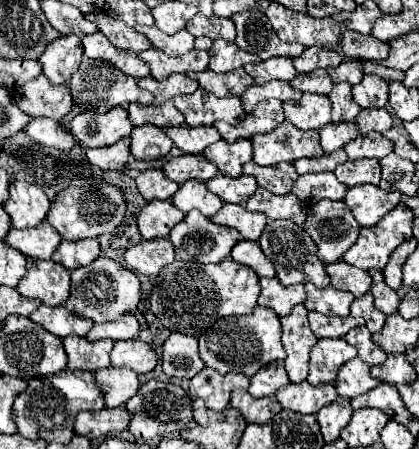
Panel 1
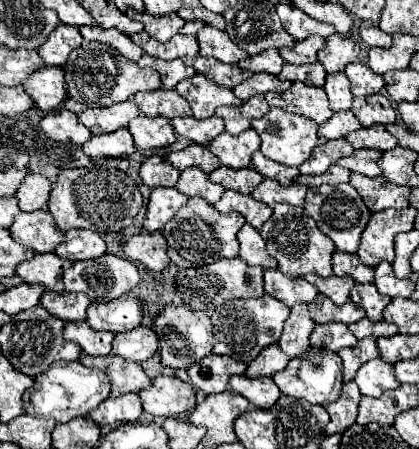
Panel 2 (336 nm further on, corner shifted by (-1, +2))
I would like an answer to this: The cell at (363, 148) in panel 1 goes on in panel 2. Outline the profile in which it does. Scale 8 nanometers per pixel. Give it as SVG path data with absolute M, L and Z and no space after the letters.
M374 124L370 128L360 128L356 132L350 132L346 136L346 140L354 148L374 148L374 150L382 150L382 152L398 146L398 140L382 124Z

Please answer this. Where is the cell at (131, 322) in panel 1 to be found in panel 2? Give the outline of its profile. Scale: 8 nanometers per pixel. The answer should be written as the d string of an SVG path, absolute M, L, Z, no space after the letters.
M122 294L116 300L90 304L88 322L94 330L108 332L130 332L140 326L142 320L142 302L132 294Z

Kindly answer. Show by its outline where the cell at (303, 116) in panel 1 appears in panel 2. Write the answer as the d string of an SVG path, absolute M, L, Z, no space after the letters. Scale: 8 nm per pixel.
M294 82L286 92L280 92L280 94L268 92L266 100L272 108L282 108L294 114L302 114L310 120L316 120L318 124L330 120L332 116L324 88L308 86L304 82Z

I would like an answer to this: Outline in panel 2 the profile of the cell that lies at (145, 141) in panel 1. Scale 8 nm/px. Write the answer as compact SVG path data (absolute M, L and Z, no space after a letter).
M140 114L138 118L134 118L130 122L128 130L134 136L134 144L144 150L166 148L166 146L174 144L174 140L176 140L176 132L174 132L170 120L164 116L150 118L150 116Z

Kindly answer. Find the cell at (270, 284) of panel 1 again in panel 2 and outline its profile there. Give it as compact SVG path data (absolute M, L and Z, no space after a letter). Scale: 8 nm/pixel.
M278 268L264 272L264 290L266 290L266 294L278 298L280 302L288 304L290 308L298 302L310 304L318 294L318 288L308 284L304 278L286 276Z

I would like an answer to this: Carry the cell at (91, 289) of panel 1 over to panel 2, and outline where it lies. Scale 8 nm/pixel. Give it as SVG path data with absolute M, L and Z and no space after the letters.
M112 254L74 262L74 266L64 272L66 292L84 292L92 302L114 300L136 288L138 282L136 264Z

